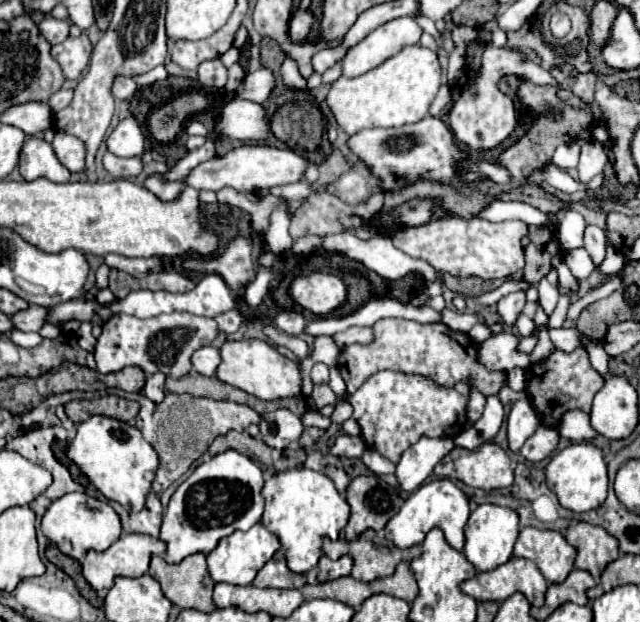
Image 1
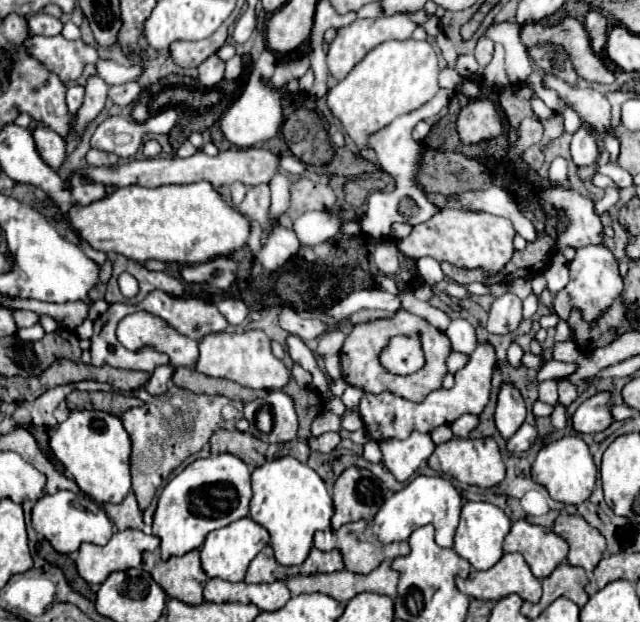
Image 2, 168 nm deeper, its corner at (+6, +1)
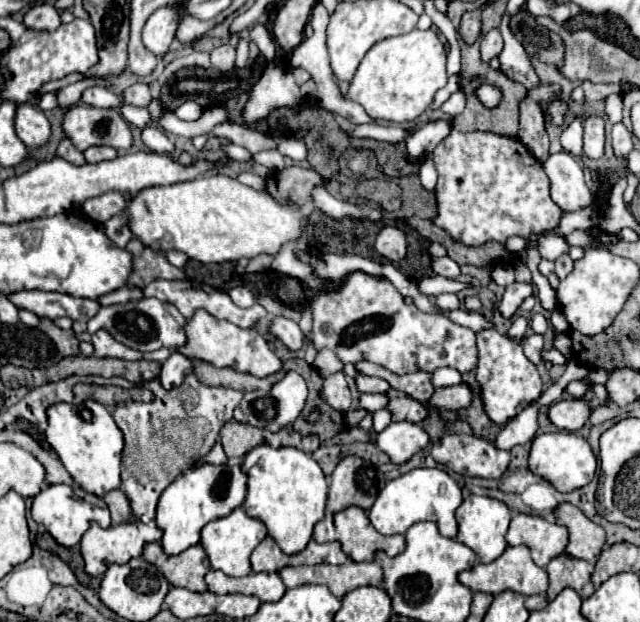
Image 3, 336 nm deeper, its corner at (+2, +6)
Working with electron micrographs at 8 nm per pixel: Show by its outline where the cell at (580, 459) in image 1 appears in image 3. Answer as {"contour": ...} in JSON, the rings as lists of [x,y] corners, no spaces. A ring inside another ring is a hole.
{"contour":[[[555,431],[555,433],[535,435],[535,439],[531,443],[531,451],[529,451],[529,469],[535,475],[547,479],[557,491],[567,493],[567,491],[587,485],[595,477],[597,459],[587,443],[587,439],[583,439],[575,433]]]}

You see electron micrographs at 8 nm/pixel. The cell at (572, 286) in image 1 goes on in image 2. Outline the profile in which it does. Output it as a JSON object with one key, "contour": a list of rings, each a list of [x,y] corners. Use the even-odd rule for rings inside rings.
{"contour":[[[601,390],[595,396],[587,398],[571,416],[571,426],[583,434],[595,434],[607,430],[613,422],[611,400],[613,394],[609,390]]]}

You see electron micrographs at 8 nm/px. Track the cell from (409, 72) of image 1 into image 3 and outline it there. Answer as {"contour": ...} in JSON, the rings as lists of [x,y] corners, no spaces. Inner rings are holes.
{"contour":[[[413,29],[411,33],[383,39],[375,43],[363,57],[351,81],[347,97],[357,101],[371,119],[411,123],[433,103],[437,89],[445,87],[445,63],[445,45],[433,29]]]}

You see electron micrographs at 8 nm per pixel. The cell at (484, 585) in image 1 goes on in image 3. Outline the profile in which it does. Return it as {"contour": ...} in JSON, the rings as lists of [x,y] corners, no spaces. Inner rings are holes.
{"contour":[[[525,545],[519,547],[507,547],[505,553],[501,557],[497,557],[495,561],[483,565],[477,563],[467,571],[459,573],[459,581],[463,585],[467,585],[471,591],[481,591],[481,593],[491,593],[497,595],[501,591],[515,591],[521,595],[545,595],[547,593],[547,571],[543,567],[537,567],[529,555],[529,549]]]}

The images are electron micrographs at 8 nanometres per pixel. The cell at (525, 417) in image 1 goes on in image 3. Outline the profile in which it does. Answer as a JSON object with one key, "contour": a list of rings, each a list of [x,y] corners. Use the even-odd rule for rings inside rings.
{"contour":[[[479,331],[477,349],[477,383],[481,389],[483,409],[493,423],[503,425],[541,397],[541,377],[537,373],[537,367],[525,357],[523,347],[511,341],[507,335],[501,335],[499,331]]]}

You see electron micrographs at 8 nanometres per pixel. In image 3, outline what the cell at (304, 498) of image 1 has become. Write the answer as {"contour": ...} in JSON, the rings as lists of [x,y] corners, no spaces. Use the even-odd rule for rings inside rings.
{"contour":[[[257,445],[243,457],[241,469],[247,473],[245,513],[257,517],[267,527],[267,533],[277,541],[283,553],[293,555],[303,551],[313,535],[315,523],[325,515],[329,485],[319,463],[295,447],[273,449],[271,445]]]}

